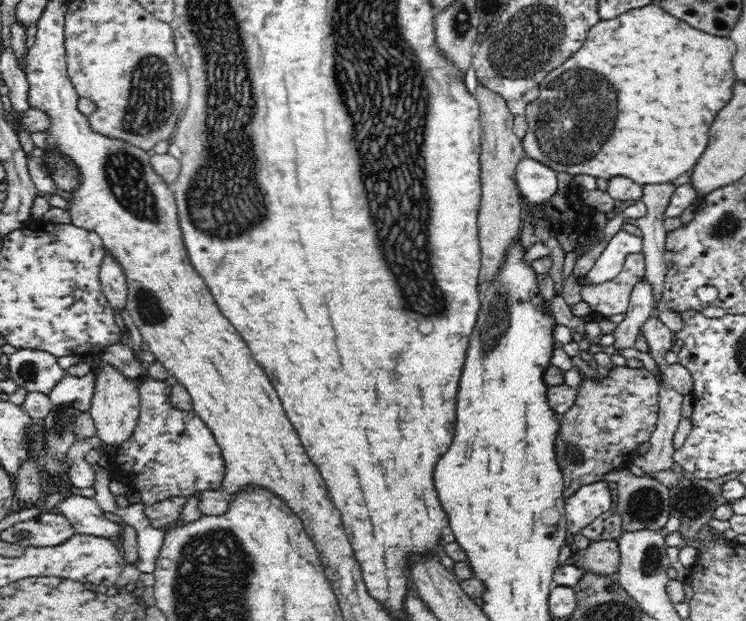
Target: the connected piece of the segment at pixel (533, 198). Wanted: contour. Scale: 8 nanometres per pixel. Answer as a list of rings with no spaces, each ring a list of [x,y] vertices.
[[[524,157],[516,166],[515,181],[525,203],[544,204],[558,191],[557,171]]]

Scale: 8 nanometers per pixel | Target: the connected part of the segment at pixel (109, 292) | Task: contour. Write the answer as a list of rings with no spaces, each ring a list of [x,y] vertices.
[[[108,252],[104,254],[104,260],[100,264],[99,280],[102,292],[113,310],[124,310],[128,297],[126,277],[121,264],[117,264],[117,260]]]

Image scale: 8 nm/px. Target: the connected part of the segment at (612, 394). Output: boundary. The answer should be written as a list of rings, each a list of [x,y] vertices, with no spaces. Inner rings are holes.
[[[588,357],[589,363],[600,371],[600,381],[585,377],[581,372],[582,383],[578,386],[578,396],[568,412],[558,416],[560,432],[554,440],[556,460],[563,476],[563,498],[573,496],[582,486],[602,480],[608,472],[623,469],[631,464],[635,451],[640,444],[649,442],[656,426],[659,413],[658,381],[650,370],[633,370],[627,366],[615,365],[611,369],[601,370]]]

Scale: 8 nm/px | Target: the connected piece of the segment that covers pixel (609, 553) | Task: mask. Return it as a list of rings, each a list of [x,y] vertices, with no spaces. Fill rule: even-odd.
[[[601,540],[576,552],[576,558],[582,569],[607,576],[618,570],[621,554],[617,540]]]

